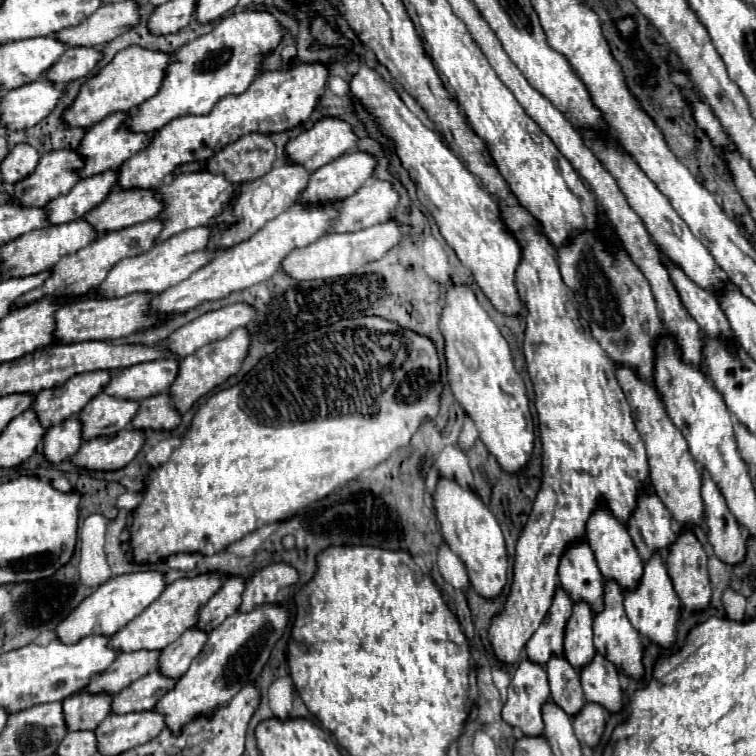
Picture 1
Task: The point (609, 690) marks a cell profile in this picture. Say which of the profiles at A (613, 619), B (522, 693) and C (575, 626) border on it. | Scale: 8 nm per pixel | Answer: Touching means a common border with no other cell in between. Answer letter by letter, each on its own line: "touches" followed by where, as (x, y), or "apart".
A: touches (607, 660)
B: apart
C: touches (588, 662)

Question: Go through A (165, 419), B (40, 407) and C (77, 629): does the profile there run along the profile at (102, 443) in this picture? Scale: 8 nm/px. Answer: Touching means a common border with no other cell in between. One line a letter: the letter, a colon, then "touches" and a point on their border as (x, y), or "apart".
A: touches (137, 428)
B: apart
C: apart

